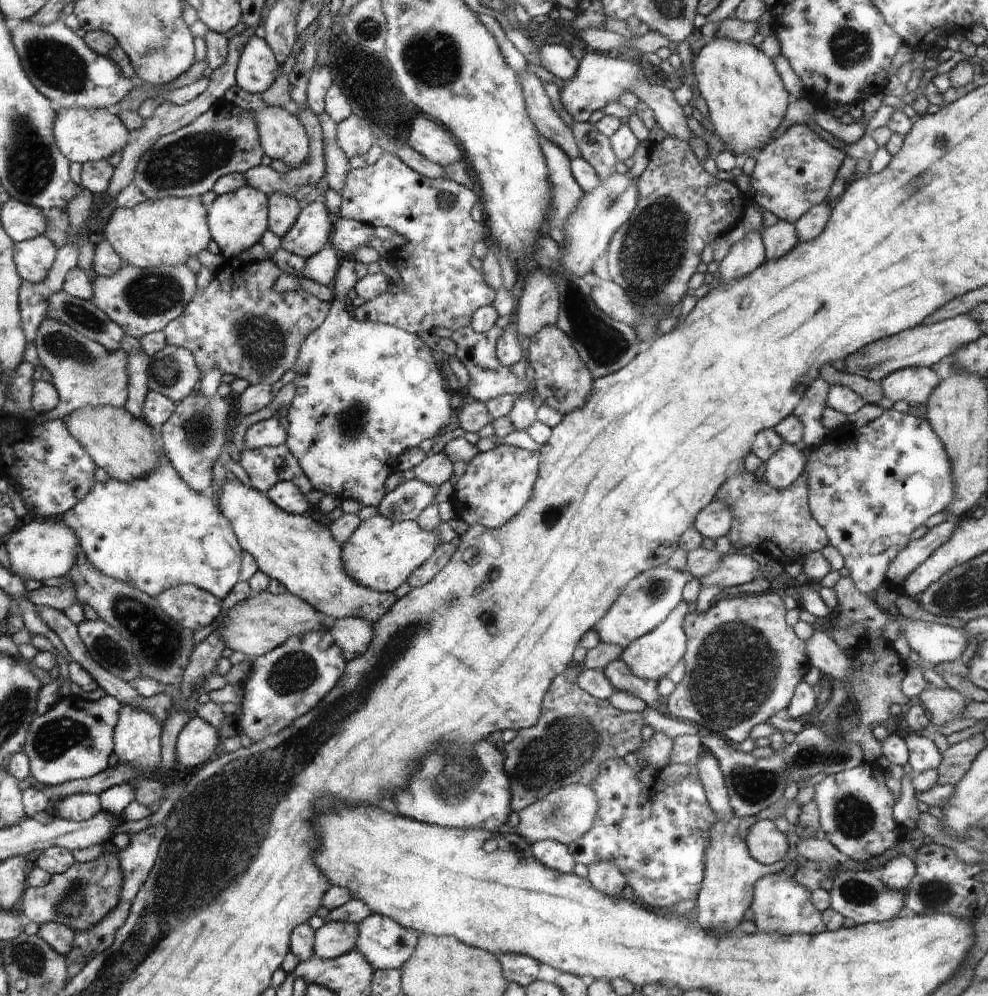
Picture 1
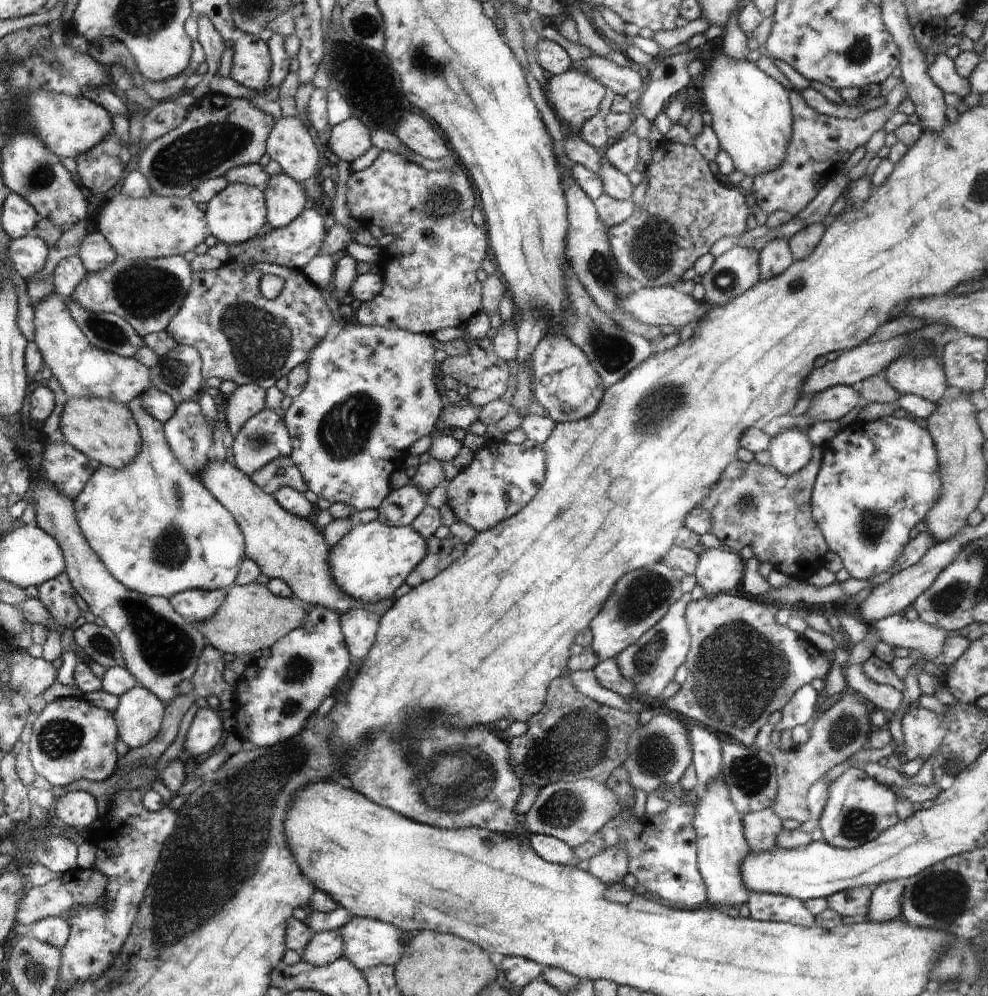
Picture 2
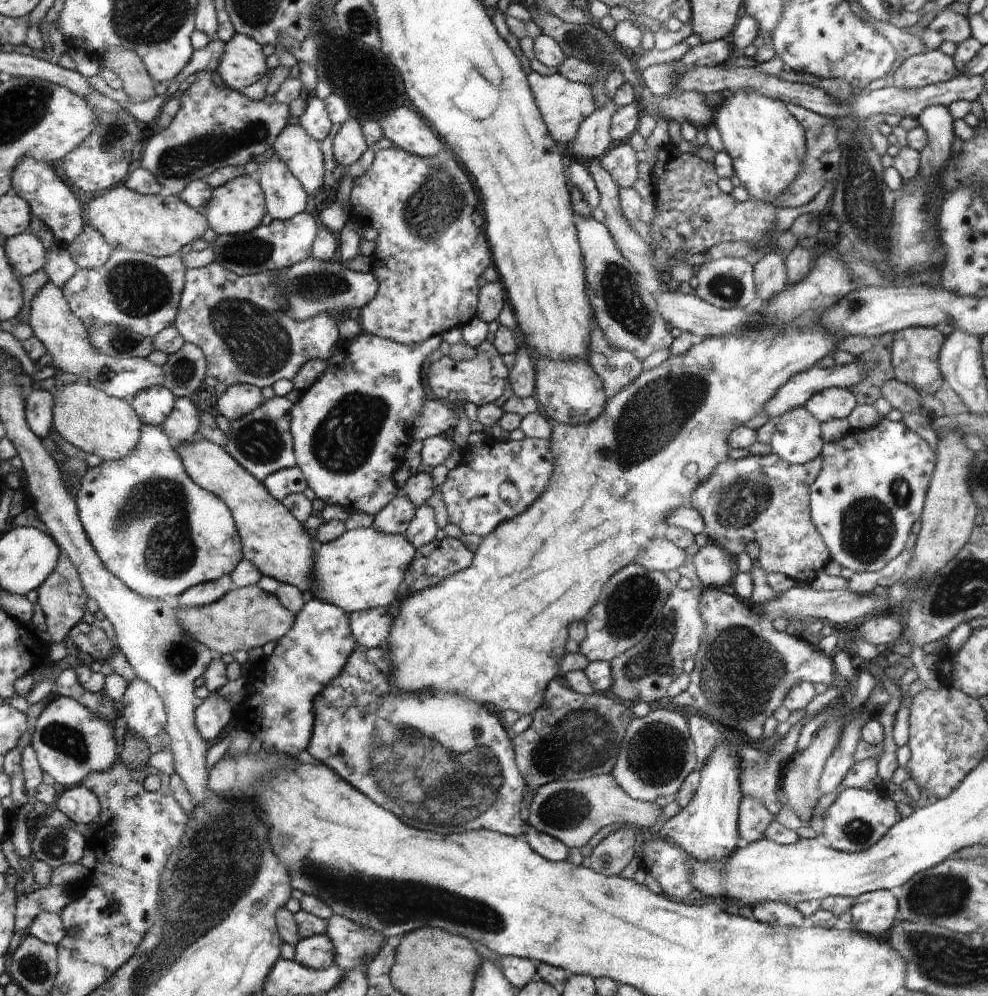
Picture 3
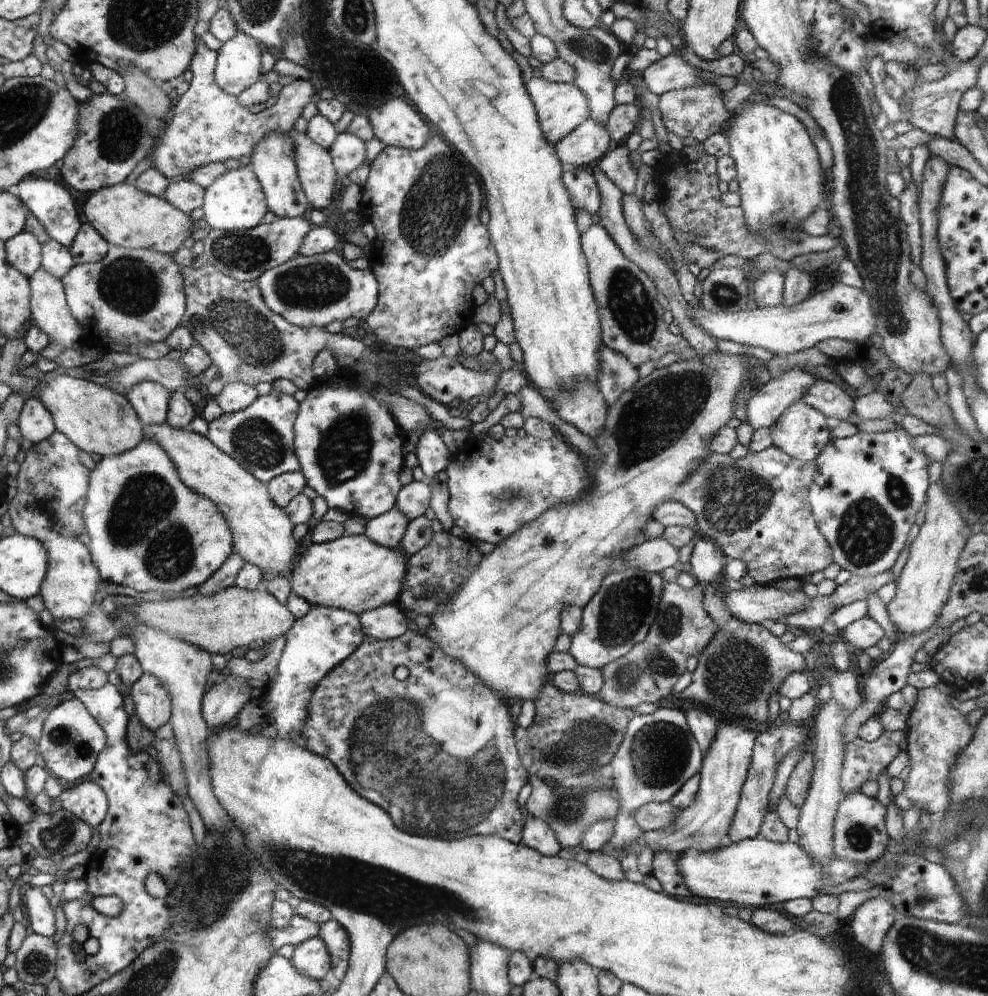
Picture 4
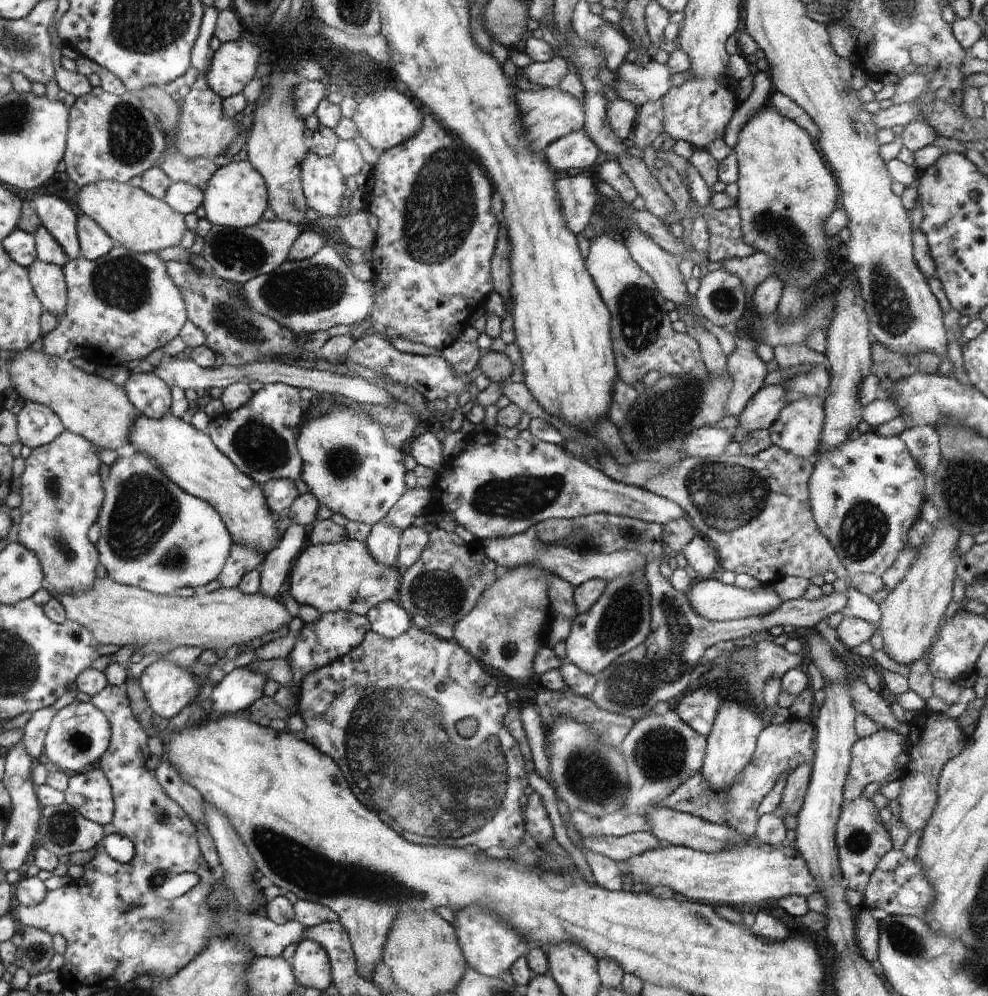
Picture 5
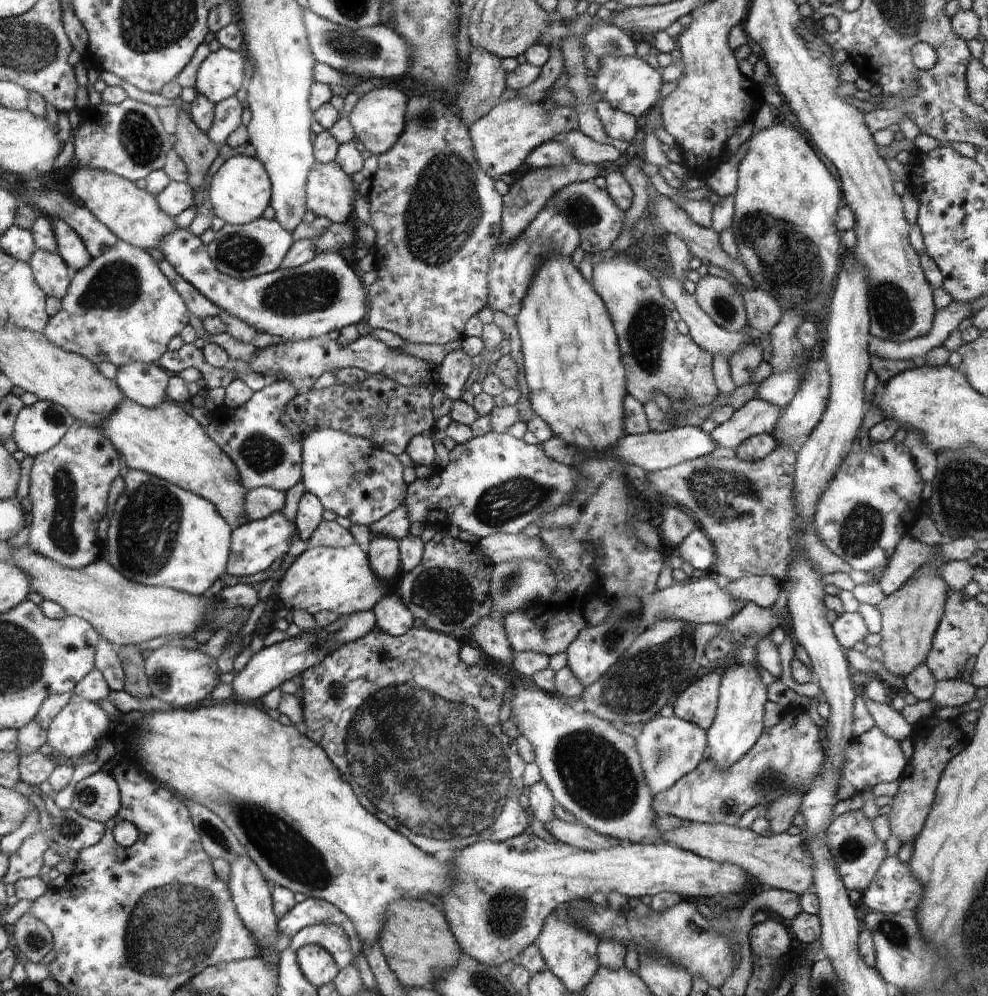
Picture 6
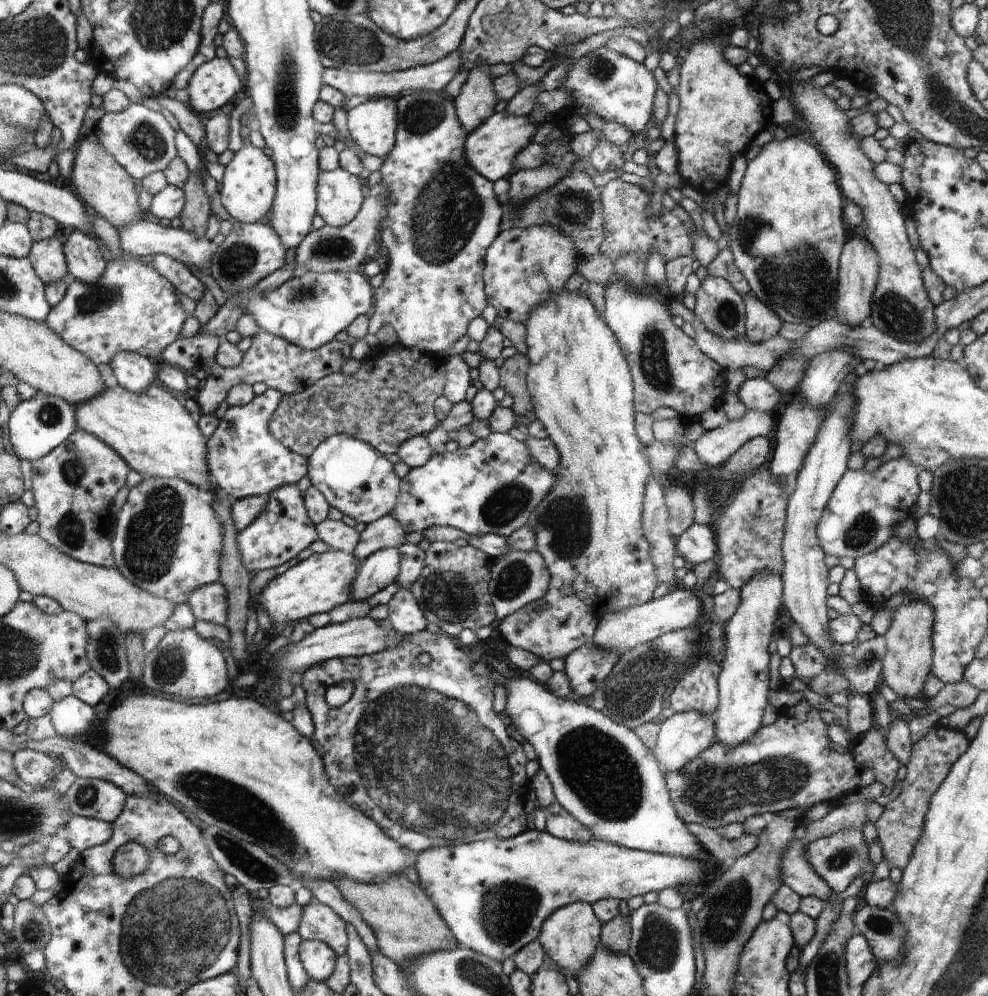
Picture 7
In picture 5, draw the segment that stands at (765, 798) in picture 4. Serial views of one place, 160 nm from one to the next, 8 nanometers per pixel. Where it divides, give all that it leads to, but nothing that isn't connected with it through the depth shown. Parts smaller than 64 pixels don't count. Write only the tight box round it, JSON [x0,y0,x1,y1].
[658,717,814,840]

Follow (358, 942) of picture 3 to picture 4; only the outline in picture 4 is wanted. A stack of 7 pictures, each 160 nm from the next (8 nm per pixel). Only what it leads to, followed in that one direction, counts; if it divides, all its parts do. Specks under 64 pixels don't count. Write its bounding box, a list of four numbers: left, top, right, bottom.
[318,919,351,980]

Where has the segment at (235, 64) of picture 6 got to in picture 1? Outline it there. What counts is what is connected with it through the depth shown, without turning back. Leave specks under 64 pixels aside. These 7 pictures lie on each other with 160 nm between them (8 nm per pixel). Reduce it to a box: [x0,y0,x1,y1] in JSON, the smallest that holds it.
[235,35,280,94]

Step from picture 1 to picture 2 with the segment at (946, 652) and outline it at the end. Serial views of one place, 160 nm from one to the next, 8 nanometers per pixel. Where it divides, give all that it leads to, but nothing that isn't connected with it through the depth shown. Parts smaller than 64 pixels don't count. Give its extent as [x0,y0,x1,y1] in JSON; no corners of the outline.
[871,614,949,662]

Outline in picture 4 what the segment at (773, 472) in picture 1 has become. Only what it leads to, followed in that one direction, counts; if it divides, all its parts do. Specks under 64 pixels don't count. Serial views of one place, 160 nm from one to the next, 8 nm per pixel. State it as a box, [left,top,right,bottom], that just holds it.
[771,400,832,462]

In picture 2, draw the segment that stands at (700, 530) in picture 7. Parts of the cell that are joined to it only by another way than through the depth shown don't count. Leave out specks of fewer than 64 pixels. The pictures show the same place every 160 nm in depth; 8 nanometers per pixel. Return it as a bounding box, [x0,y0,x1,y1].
[695,548,745,598]

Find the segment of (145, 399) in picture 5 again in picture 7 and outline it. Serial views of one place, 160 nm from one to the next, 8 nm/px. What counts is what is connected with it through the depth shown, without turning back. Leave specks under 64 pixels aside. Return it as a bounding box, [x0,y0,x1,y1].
[110,352,158,392]

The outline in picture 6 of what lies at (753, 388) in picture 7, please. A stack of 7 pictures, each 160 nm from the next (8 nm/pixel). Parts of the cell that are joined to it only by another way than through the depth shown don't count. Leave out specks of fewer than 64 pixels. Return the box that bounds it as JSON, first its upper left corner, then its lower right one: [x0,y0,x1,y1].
[756,370,803,410]

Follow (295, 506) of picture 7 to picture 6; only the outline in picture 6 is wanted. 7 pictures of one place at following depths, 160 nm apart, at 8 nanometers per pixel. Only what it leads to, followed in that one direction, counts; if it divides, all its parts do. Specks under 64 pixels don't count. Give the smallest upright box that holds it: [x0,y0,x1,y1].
[227,509,298,576]

